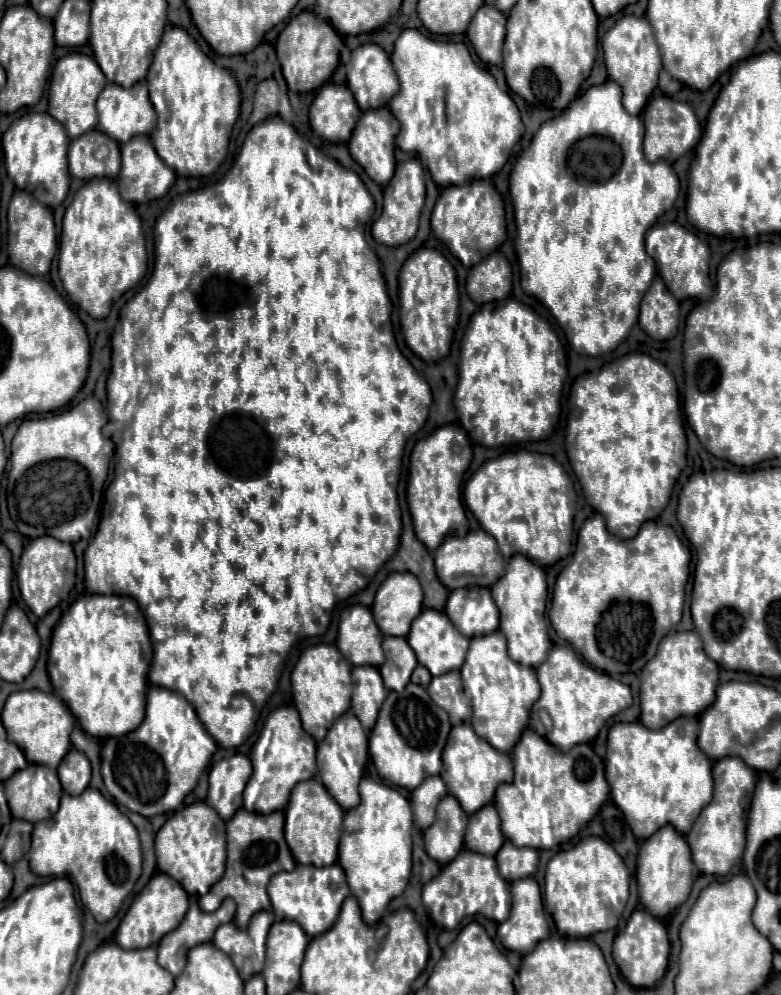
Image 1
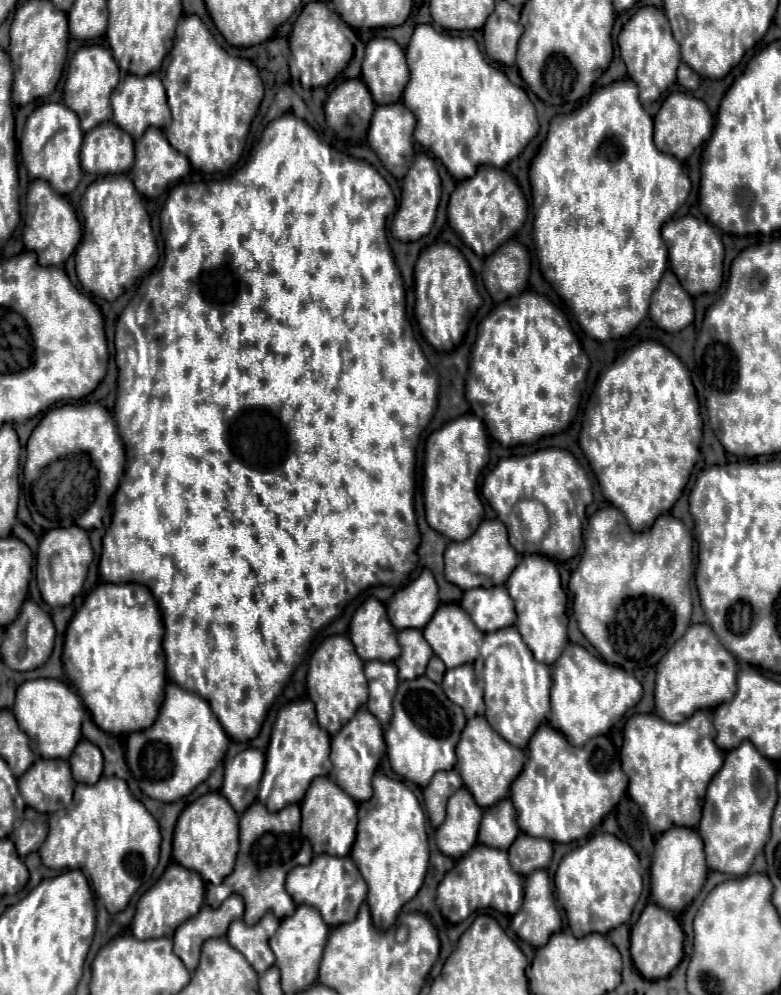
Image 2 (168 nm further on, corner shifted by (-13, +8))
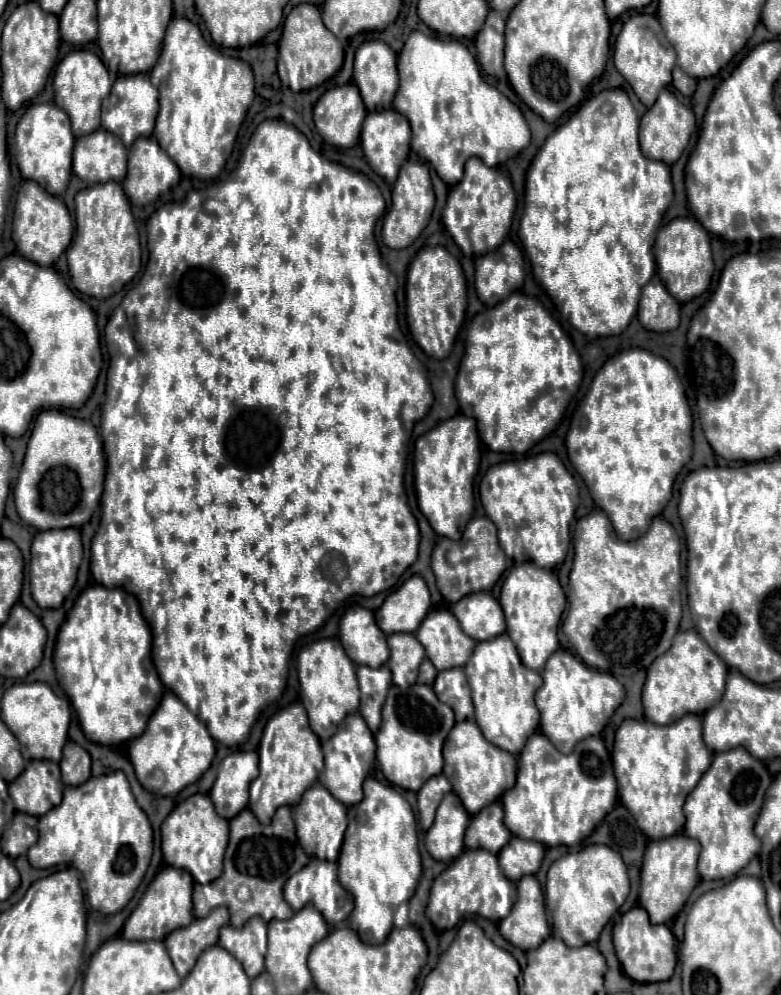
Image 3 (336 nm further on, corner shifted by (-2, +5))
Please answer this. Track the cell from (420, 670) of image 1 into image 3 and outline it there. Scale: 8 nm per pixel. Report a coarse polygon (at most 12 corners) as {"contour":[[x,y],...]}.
{"contour":[[429,659],[419,667],[419,683],[433,685],[435,671]]}

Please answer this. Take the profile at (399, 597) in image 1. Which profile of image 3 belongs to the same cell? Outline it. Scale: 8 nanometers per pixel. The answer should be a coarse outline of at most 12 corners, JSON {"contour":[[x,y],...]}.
{"contour":[[413,575],[375,611],[379,627],[413,633],[429,611]]}

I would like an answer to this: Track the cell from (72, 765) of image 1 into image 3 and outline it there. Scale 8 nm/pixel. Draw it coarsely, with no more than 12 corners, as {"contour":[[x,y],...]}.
{"contour":[[67,741],[61,759],[65,785],[91,777],[91,757]]}

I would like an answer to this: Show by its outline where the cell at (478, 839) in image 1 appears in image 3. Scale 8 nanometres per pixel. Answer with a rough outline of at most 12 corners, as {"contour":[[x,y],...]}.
{"contour":[[501,803],[471,817],[465,847],[499,853],[511,833]]}

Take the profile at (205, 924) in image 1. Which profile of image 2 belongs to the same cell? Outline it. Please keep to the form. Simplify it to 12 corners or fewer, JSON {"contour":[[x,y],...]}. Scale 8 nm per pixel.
{"contour":[[238,894],[220,908],[204,904],[176,928],[174,952],[186,968],[198,966],[202,944],[226,936],[242,918]]}

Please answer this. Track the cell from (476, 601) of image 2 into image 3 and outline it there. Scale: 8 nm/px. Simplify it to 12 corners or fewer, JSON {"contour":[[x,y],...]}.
{"contour":[[487,591],[451,607],[475,641],[505,633],[503,609]]}

